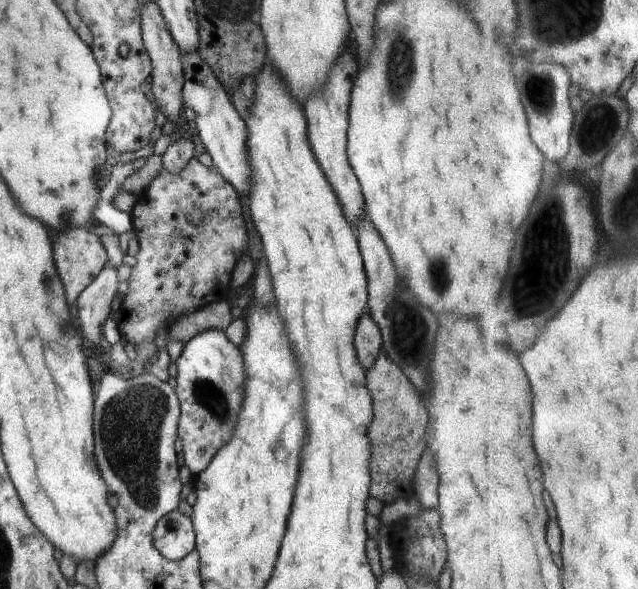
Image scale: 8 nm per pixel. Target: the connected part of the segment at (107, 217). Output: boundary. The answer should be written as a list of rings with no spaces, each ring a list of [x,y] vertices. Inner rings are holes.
[[[109,179],[109,182],[101,187],[99,202],[91,214],[99,224],[104,224],[107,229],[119,235],[122,232],[131,231],[133,225],[130,213],[122,212],[113,206],[117,188],[119,188],[117,182]]]

